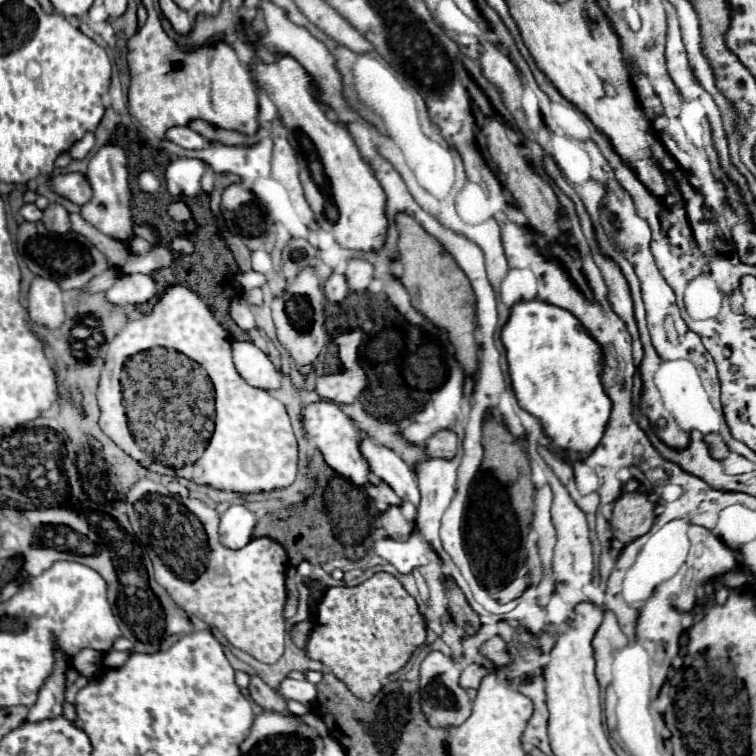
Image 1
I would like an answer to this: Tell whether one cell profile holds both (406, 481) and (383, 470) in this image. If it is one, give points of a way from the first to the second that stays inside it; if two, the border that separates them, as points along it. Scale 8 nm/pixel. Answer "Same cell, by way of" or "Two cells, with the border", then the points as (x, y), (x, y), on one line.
Same cell, by way of (391, 474)

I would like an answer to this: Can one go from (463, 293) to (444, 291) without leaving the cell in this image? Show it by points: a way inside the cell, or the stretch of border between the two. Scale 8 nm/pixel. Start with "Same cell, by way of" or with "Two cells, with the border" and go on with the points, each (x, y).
Same cell, by way of (453, 295)

